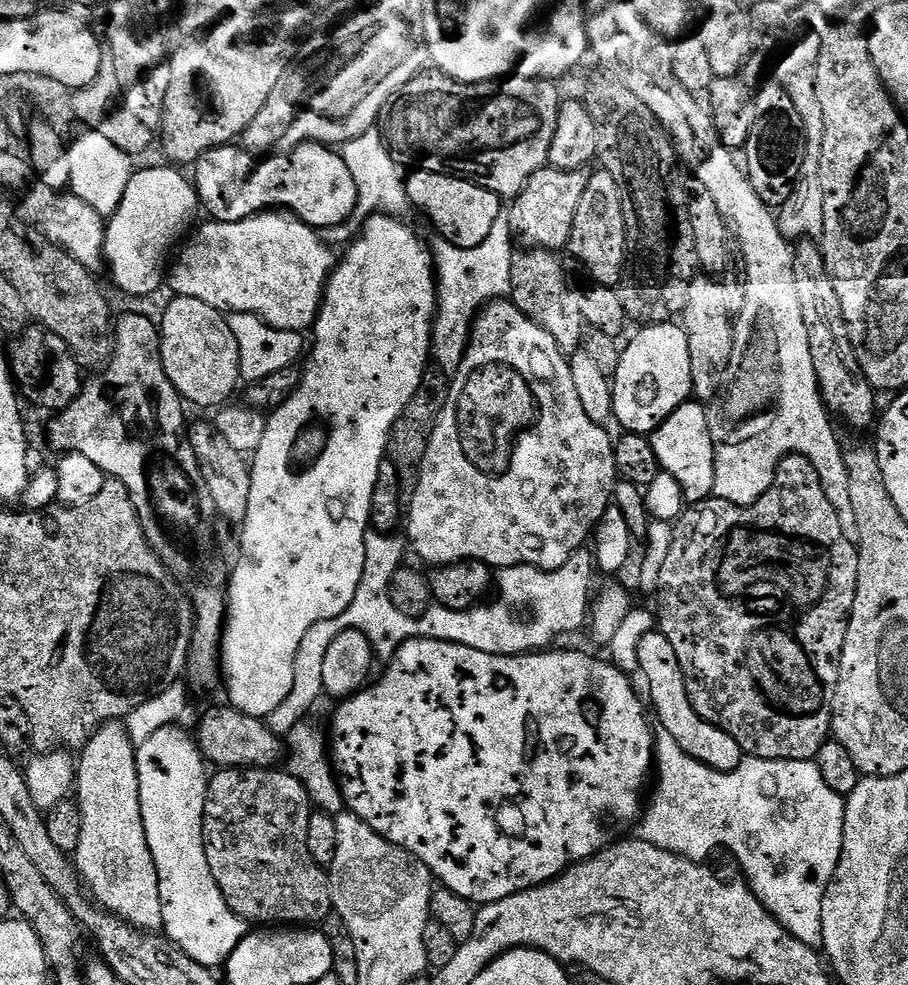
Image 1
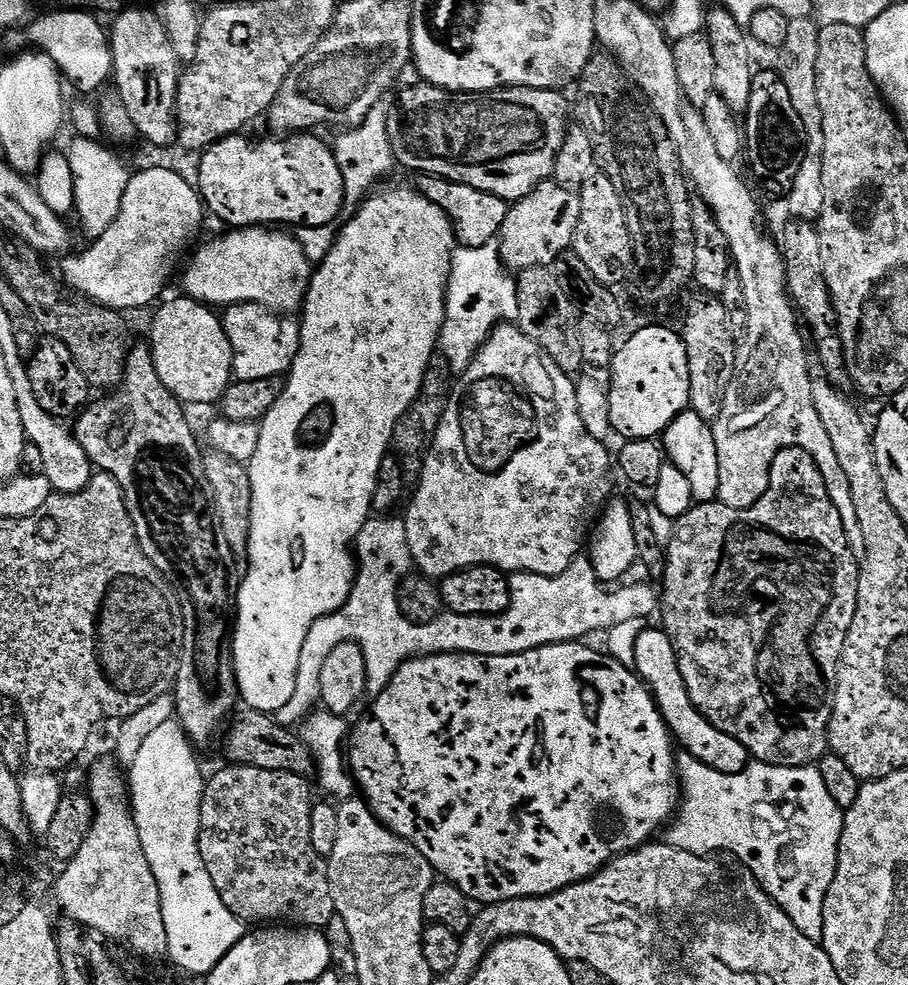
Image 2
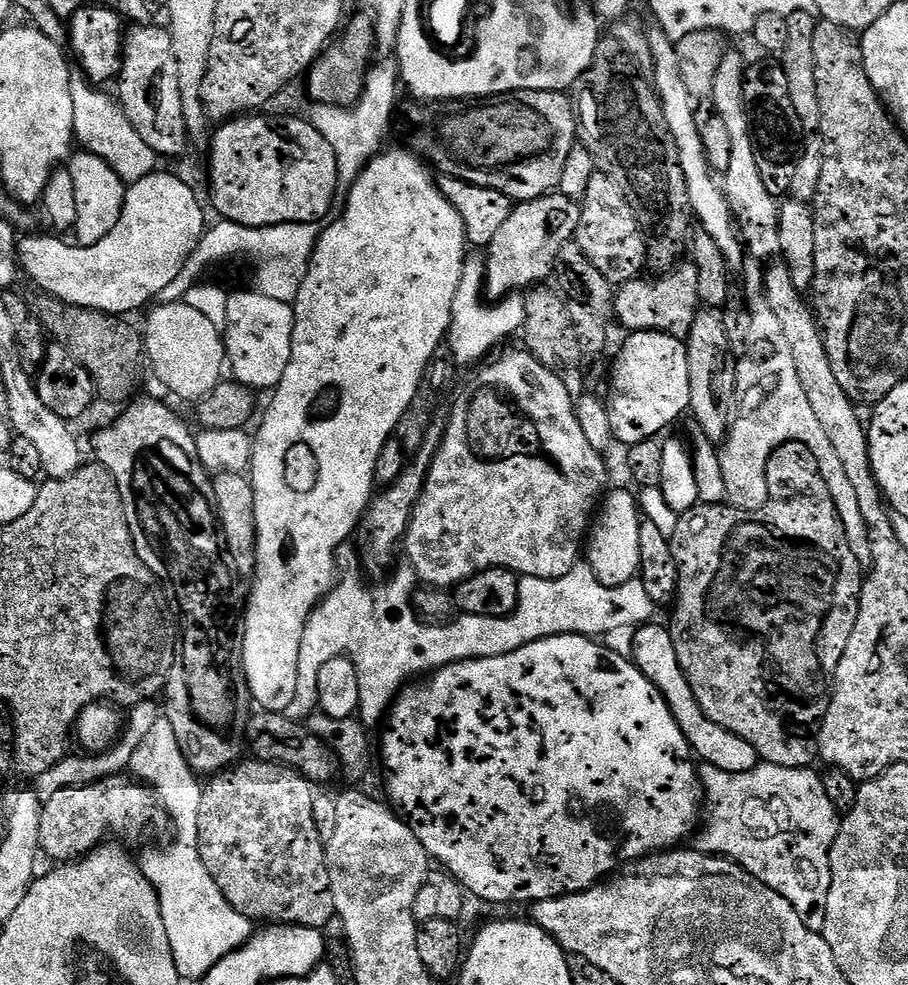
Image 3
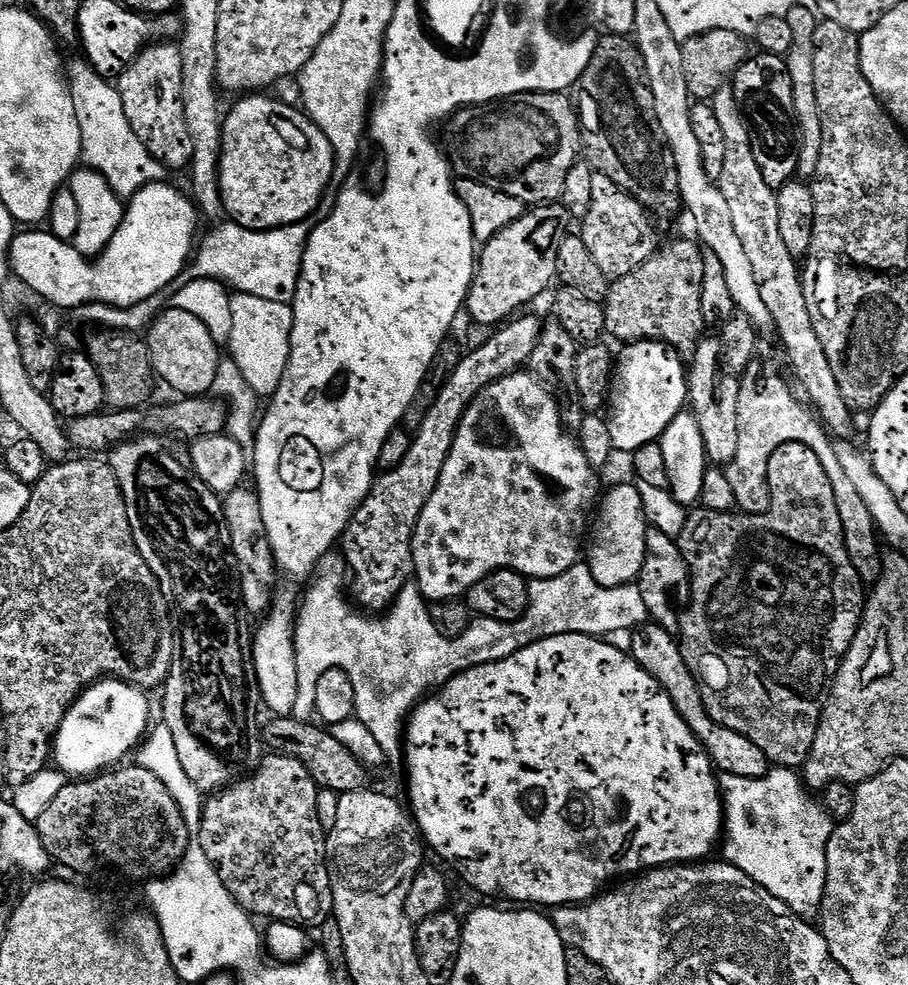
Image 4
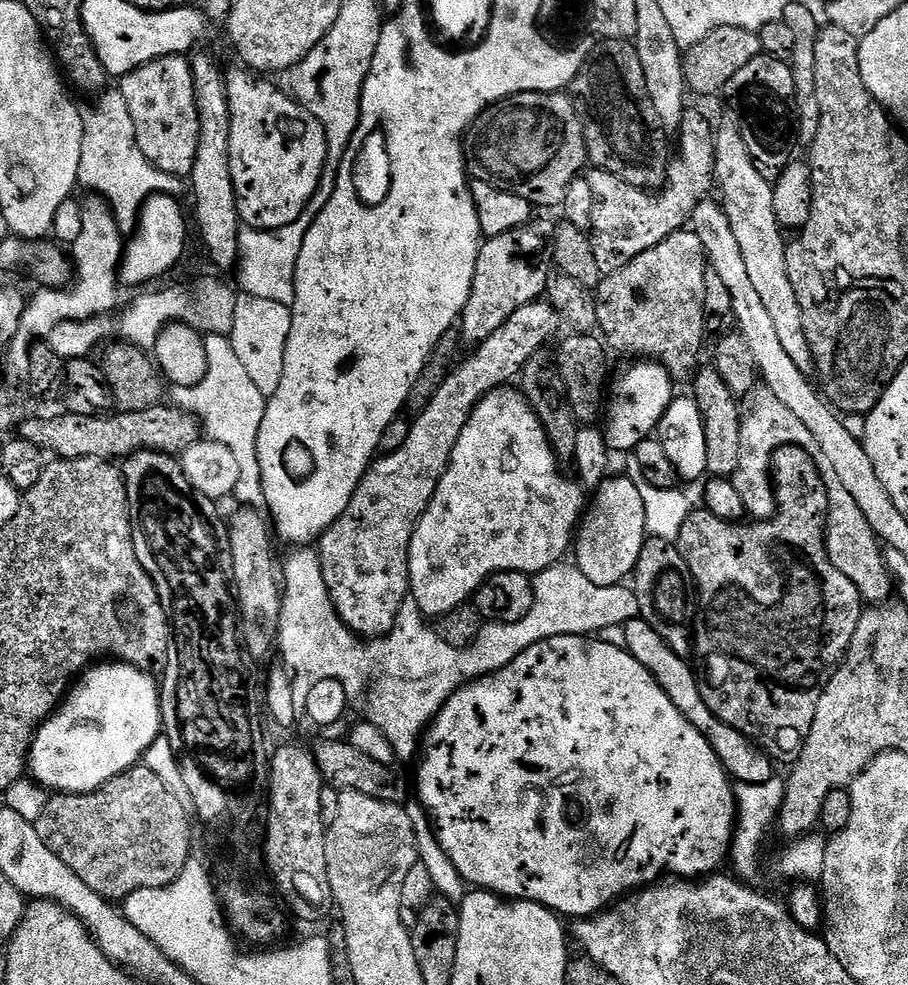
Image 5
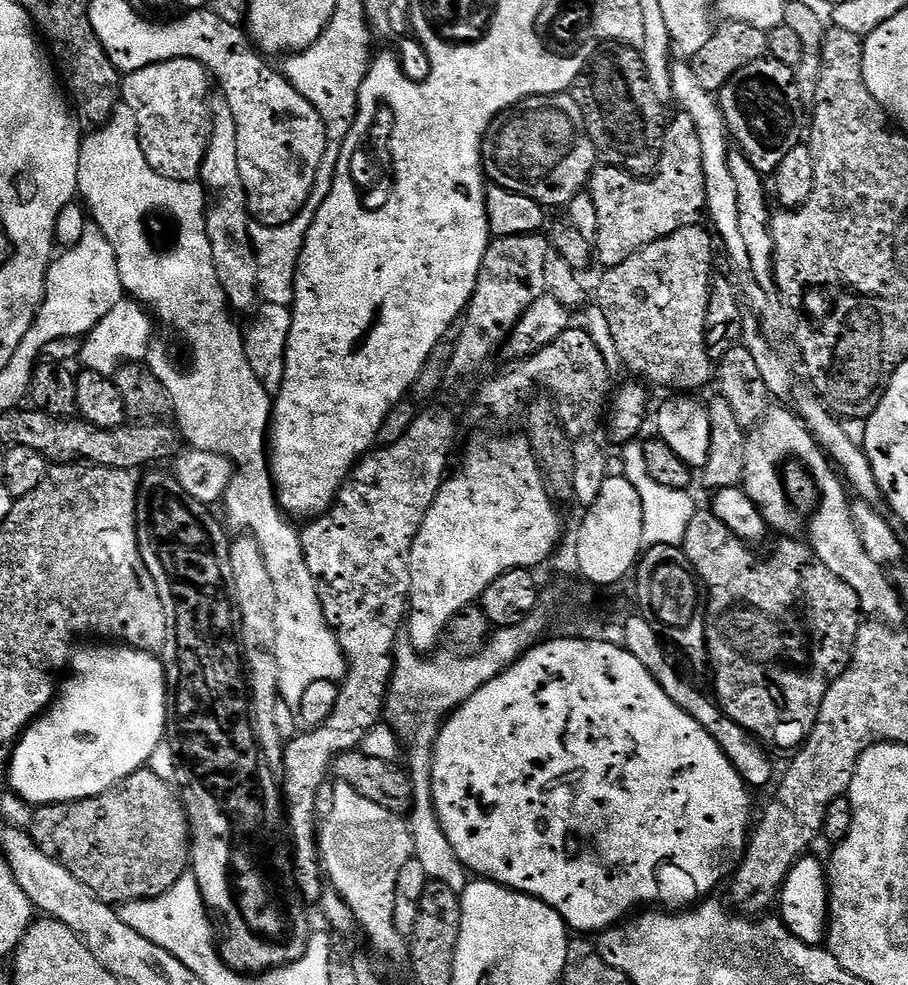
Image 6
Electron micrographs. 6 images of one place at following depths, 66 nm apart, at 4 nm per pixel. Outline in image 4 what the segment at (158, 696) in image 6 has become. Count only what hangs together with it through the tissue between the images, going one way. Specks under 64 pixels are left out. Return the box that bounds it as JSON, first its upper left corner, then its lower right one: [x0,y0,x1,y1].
[50,678,149,778]

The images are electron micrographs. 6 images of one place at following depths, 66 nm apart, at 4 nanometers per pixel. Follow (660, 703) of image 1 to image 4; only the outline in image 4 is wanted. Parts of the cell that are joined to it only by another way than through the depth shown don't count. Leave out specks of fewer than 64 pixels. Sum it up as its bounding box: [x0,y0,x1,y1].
[630,623,770,778]

